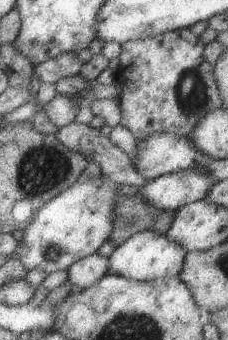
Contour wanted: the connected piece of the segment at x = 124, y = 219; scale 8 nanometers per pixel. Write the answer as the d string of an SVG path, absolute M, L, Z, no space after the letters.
M139 194L121 195L117 197L113 207L113 229L109 240L112 240L115 246L142 231L155 231L166 235L176 213L176 210L159 209L145 203L145 199L141 199Z

